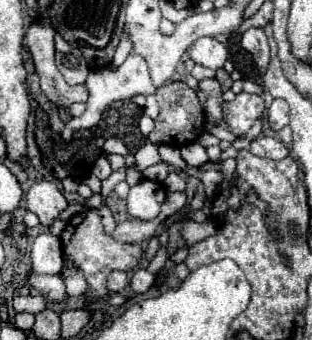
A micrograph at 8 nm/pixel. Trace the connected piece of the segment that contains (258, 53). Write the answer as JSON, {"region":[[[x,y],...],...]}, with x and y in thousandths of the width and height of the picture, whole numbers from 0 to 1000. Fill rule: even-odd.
{"region":[[[801,82],[776,100],[776,141],[814,165],[814,188],[827,206],[853,206],[865,182],[865,135],[840,82]]]}

